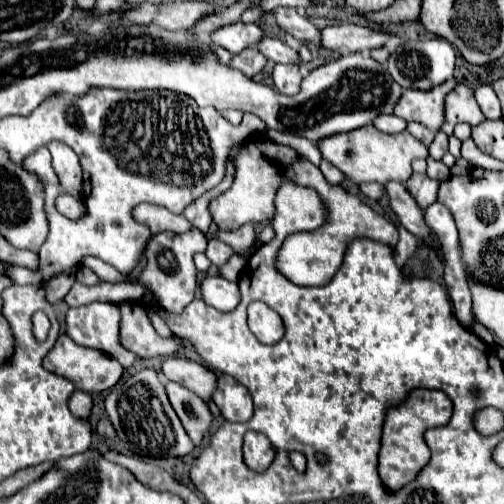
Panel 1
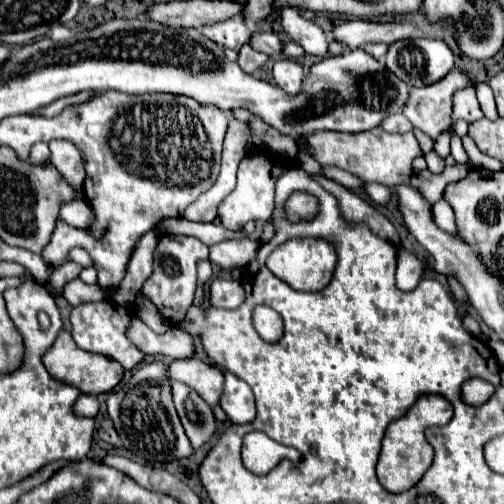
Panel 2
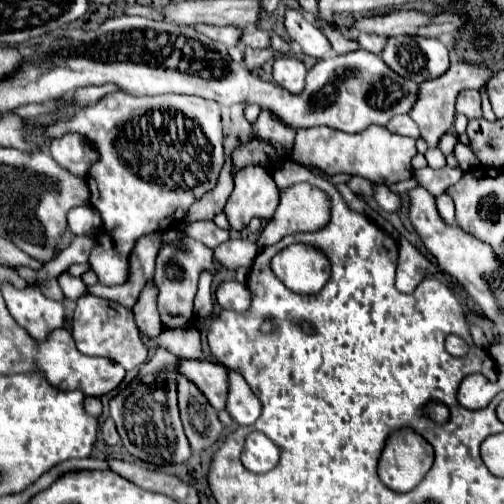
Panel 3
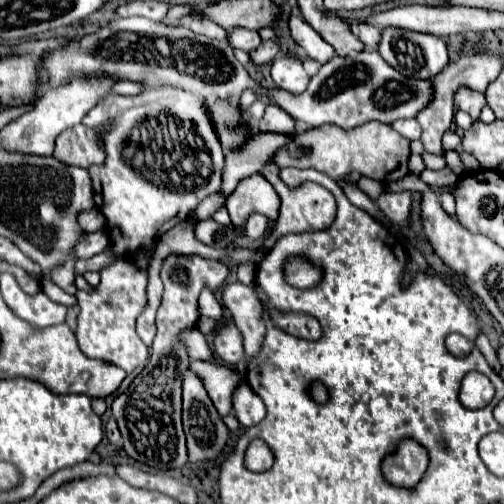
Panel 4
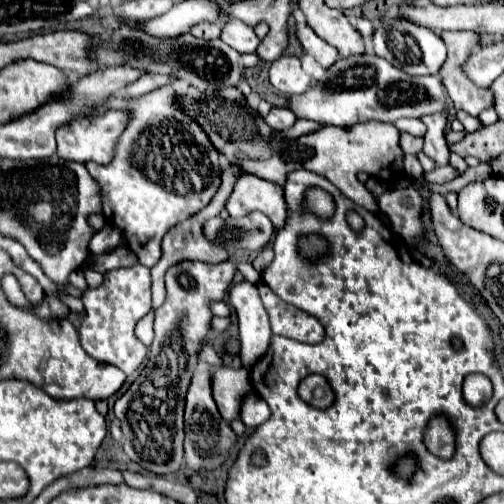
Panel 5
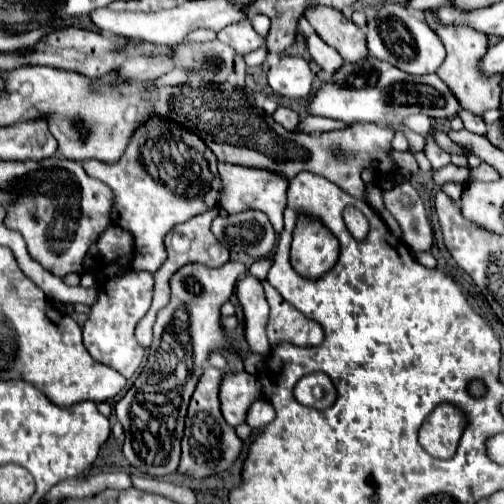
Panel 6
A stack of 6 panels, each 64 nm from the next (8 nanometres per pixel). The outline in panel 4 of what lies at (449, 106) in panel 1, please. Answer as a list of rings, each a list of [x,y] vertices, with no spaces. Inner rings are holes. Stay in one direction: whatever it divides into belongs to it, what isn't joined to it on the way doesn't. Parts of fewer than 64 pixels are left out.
[[[460,86],[454,94],[454,106],[458,110],[464,110],[472,116],[472,120],[478,120],[480,116],[480,110],[486,106],[486,96],[482,92],[476,92],[476,90],[470,90],[466,86]]]

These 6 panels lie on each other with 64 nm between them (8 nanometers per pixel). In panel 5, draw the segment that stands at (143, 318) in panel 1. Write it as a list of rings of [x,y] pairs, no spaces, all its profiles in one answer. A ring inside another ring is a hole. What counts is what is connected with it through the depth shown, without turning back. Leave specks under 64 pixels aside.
[[[208,344],[202,346],[202,350],[200,350],[200,360],[208,362],[210,366],[222,366],[222,358],[220,358],[220,356],[214,352],[214,348],[208,346]]]

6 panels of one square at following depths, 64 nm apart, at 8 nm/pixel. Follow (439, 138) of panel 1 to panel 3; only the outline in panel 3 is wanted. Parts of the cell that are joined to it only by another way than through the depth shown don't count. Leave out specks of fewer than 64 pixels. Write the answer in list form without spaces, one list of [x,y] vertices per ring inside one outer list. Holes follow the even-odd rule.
[[[447,132],[441,137],[438,146],[443,152],[443,154],[447,156],[453,152],[457,142],[458,142],[458,138],[453,134]]]

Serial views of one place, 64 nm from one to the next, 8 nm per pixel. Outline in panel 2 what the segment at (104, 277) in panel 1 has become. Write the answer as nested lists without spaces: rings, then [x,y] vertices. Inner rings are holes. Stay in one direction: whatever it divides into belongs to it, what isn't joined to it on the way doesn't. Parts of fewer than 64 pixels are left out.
[[[72,248],[70,250],[70,254],[68,254],[68,260],[70,262],[76,262],[76,264],[80,264],[80,266],[92,266],[92,260],[90,260],[90,256],[88,256],[88,252],[84,250],[84,248]]]

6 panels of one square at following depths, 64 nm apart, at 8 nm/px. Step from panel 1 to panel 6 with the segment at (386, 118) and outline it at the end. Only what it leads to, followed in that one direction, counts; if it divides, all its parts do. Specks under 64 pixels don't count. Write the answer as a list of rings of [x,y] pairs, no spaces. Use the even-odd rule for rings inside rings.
[[[418,114],[418,116],[410,116],[408,120],[404,120],[404,126],[408,126],[410,130],[426,136],[430,132],[430,128],[432,128],[432,120],[428,116],[420,116]]]

